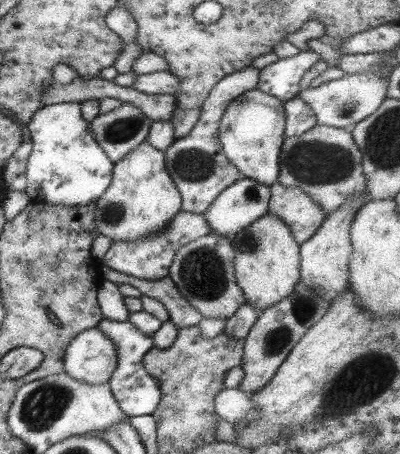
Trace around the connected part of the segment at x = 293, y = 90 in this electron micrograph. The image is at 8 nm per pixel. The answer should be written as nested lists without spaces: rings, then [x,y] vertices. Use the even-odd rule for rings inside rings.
[[[312,50],[278,59],[258,71],[256,88],[282,102],[290,100],[299,91],[300,76],[318,60],[320,57]]]

